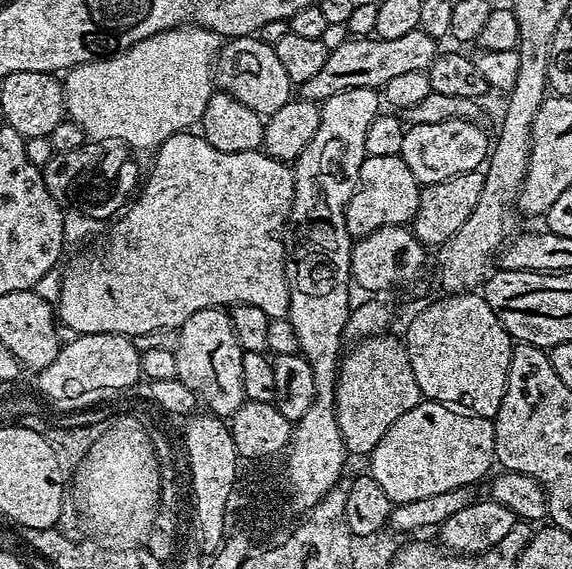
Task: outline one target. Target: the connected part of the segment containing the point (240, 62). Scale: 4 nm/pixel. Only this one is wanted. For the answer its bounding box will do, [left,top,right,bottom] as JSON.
[215,36,294,116]

